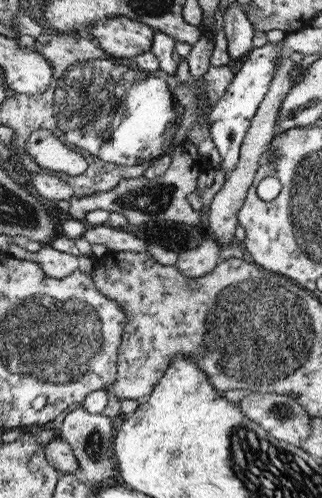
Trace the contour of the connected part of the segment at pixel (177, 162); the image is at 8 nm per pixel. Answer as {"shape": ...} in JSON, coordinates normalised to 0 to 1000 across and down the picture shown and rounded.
{"shape":[[[578,279],[547,285],[547,297],[528,315],[531,323],[509,349],[481,357],[478,367],[457,367],[441,355],[370,361],[366,369],[335,384],[217,396],[208,402],[214,406],[208,426],[230,440],[258,442],[270,426],[304,418],[339,428],[373,426],[398,450],[429,452],[475,438],[475,442],[534,442],[543,448],[637,454],[634,426],[602,424],[578,404],[578,394],[609,384],[609,357],[621,345],[652,335],[646,323],[615,307],[615,297]]]}

